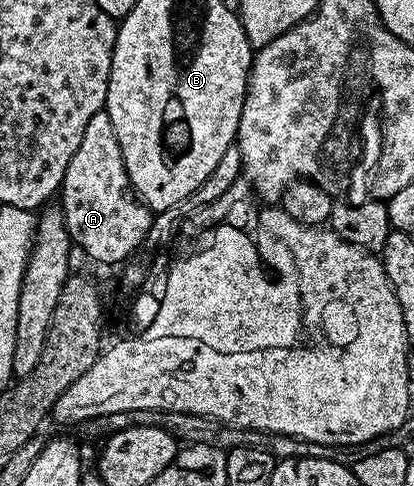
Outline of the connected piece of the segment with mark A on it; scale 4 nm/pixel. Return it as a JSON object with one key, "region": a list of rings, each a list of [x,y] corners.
{"region":[[[106,109],[99,110],[97,116],[93,116],[93,120],[89,120],[89,125],[85,127],[85,136],[81,136],[81,144],[77,152],[73,152],[73,160],[69,160],[69,168],[63,177],[62,198],[63,219],[72,243],[78,249],[80,246],[93,261],[126,263],[134,255],[131,253],[146,243],[153,212],[134,193],[129,192],[121,144],[117,144],[117,132],[113,132],[113,120],[109,120]]]}

